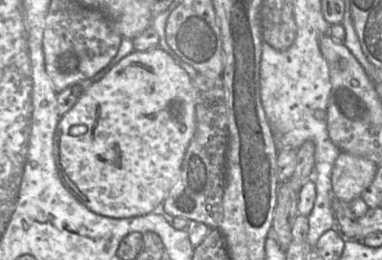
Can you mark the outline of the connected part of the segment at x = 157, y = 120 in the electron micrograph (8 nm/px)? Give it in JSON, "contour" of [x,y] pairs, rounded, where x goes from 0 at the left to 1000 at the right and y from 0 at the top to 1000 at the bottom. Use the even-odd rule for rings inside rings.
{"contour":[[[419,181],[380,196],[348,196],[319,223],[267,304],[243,312],[220,365],[168,442],[157,450],[141,519],[141,608],[157,673],[191,750],[236,812],[291,838],[374,831],[421,796],[442,735],[461,704],[490,565],[510,512],[510,342],[505,308],[453,223]]]}

